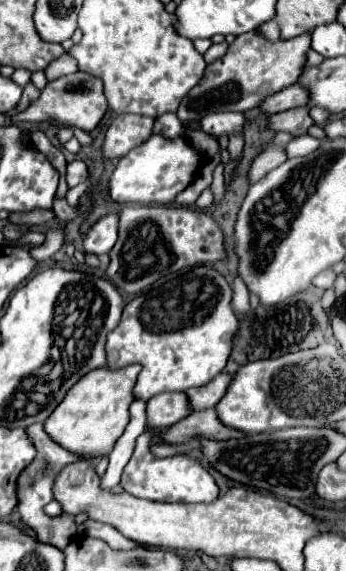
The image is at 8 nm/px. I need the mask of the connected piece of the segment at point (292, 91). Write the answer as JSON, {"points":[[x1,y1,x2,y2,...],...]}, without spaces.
{"points":[[295,83,283,91,279,91,277,95,271,95,271,99,265,99,261,103,261,109,267,113,279,113,279,111,287,111,299,105,307,105,307,91,303,89,301,83]]}

